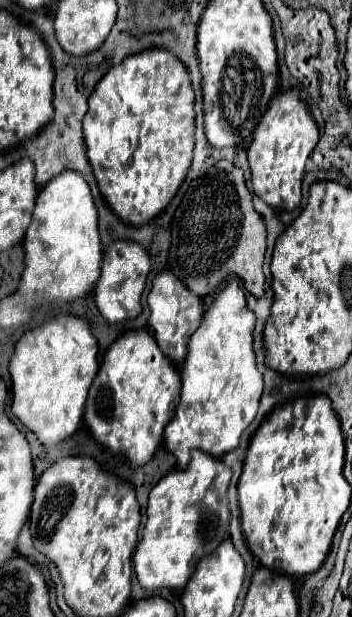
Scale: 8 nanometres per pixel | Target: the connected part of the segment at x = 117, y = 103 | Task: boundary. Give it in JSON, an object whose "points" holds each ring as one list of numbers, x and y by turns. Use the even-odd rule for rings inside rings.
{"points":[[149,48,113,66,89,96,89,110,83,118,87,158,93,168,99,192,111,210,129,224,141,226,153,220,175,196,185,180,195,148,195,92,185,64,165,48]]}

